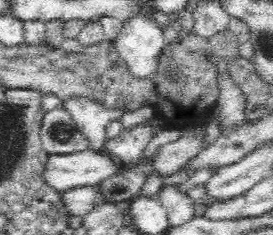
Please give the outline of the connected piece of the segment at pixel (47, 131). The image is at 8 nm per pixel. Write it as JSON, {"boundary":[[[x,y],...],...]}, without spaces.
{"boundary":[[[62,105],[44,112],[42,128],[38,128],[42,149],[48,155],[70,154],[88,150],[88,143],[84,135],[78,133],[75,126],[62,125]]]}

